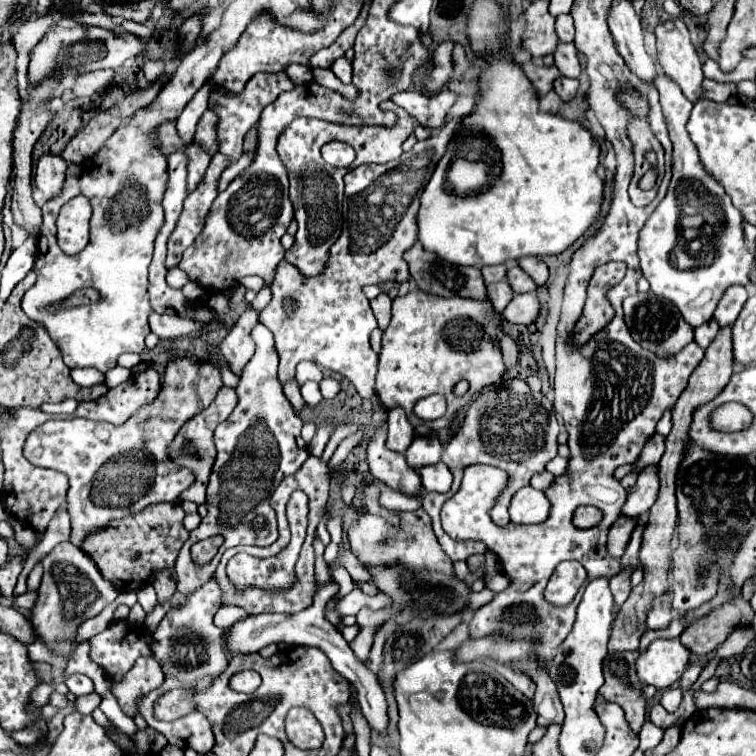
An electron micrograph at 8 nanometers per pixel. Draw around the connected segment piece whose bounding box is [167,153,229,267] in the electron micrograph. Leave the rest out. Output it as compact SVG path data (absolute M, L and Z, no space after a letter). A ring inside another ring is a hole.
M221 153L213 155L209 171L205 173L205 183L201 183L201 187L197 187L197 191L193 191L193 195L185 199L183 213L177 221L175 231L167 241L167 267L177 265L181 261L183 251L191 247L193 241L203 231L205 217L217 197L217 179L227 167L229 167L229 159L225 159Z

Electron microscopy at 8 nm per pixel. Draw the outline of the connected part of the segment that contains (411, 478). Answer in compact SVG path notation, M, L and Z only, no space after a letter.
M387 423L371 435L367 443L367 465L371 475L389 485L391 489L403 491L403 493L419 493L421 479L419 473L407 463L403 453L395 453L387 449Z

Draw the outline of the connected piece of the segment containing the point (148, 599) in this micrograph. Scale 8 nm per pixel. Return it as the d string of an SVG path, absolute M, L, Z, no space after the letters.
M149 585L149 587L141 587L141 591L137 591L137 597L139 597L139 605L143 607L145 613L151 613L151 611L155 609L155 605L159 603L153 585Z

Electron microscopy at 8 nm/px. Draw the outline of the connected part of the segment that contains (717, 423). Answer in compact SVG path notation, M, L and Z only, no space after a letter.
M727 403L713 411L711 427L721 433L737 433L753 423L753 413L739 403Z

